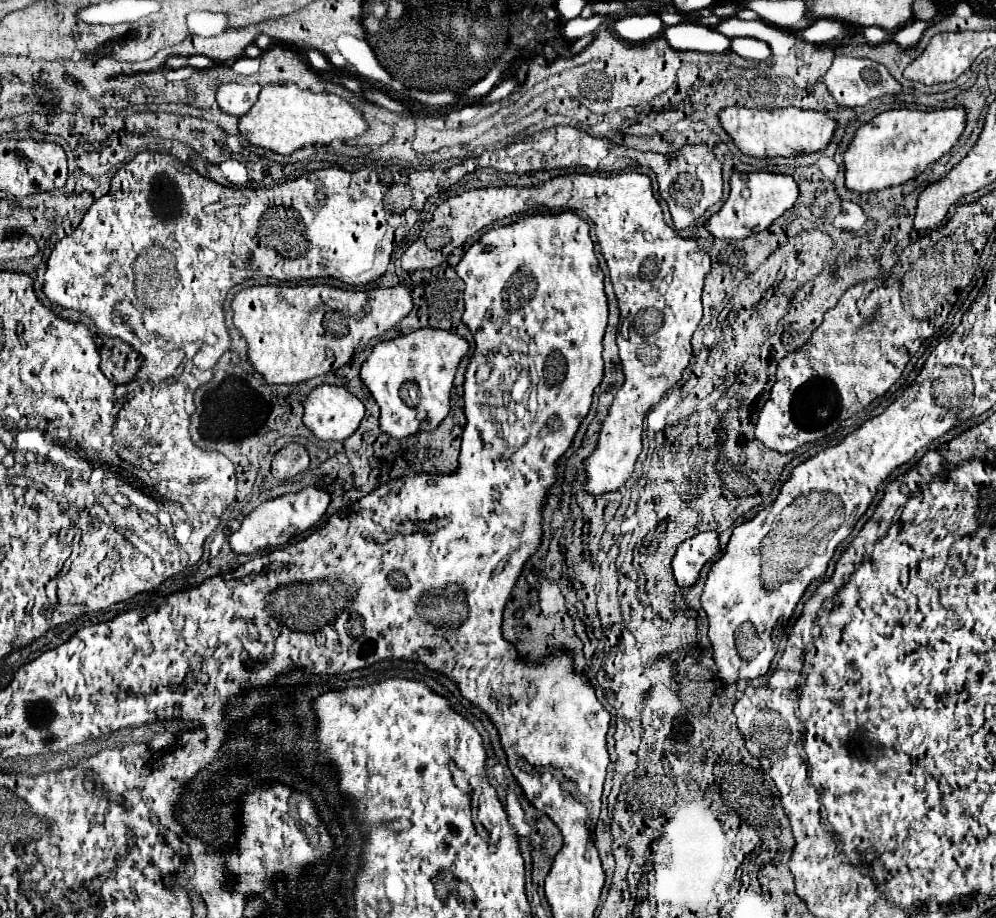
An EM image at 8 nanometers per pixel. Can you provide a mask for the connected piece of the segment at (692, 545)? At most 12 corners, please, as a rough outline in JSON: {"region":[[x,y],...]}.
{"region":[[706,531],[678,545],[674,579],[692,587],[706,561],[718,555],[718,533]]}

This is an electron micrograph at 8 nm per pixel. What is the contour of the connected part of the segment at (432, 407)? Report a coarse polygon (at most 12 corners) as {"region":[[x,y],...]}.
{"region":[[442,329],[382,341],[360,377],[394,439],[450,413],[468,341]]}

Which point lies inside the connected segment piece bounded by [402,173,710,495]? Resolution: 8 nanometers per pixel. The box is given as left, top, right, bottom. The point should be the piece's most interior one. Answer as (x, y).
(651, 267)

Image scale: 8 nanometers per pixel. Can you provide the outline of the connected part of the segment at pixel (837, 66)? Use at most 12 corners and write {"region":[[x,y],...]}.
{"region":[[838,55],[822,77],[844,107],[902,85],[872,59]]}

